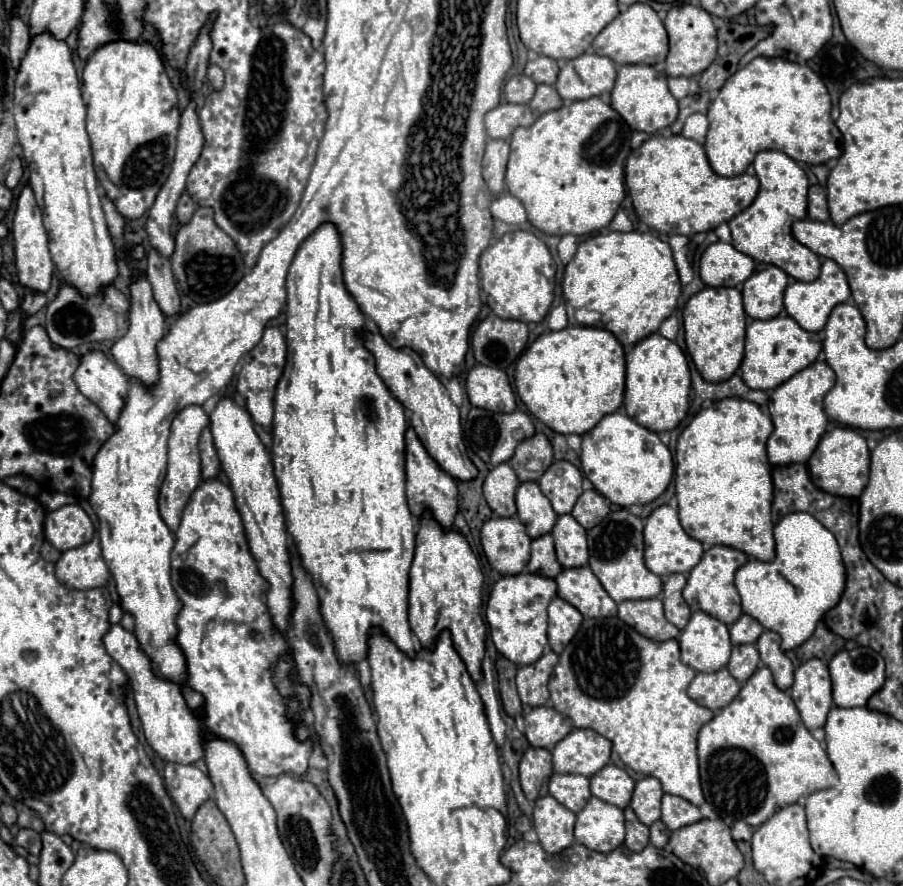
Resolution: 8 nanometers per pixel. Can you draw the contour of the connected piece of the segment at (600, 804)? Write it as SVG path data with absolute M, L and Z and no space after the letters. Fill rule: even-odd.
M591 797L585 809L577 815L575 837L591 851L609 853L625 841L623 811L597 797Z

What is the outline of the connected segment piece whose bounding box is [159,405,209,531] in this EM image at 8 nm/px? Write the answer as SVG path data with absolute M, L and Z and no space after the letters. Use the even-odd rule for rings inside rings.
M189 405L185 409L181 409L171 423L169 449L167 449L169 465L167 465L167 477L161 485L161 495L159 495L159 511L171 531L175 531L179 527L183 509L185 509L191 493L201 483L201 459L199 459L197 443L199 443L199 435L203 431L203 427L207 427L207 425L209 425L209 417L205 415L201 405Z

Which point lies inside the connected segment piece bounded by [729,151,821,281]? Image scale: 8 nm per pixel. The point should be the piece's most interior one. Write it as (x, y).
(763, 231)

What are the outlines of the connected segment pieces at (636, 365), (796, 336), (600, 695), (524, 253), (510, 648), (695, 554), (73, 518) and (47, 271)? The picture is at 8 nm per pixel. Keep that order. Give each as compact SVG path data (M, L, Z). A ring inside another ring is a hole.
M653 333L627 353L627 387L623 403L627 415L639 425L653 433L675 429L687 415L690 391L689 363L675 341L665 339L661 333Z
M773 317L767 321L753 321L747 327L747 339L745 339L745 357L741 363L743 381L751 389L769 391L785 383L785 379L793 377L797 371L811 365L821 351L821 339L815 337L815 333L809 333L799 327L799 323L793 317Z
M619 617L587 619L581 623L575 639L561 653L549 679L549 693L553 707L567 715L573 721L573 727L593 729L613 741L611 761L625 768L635 781L655 777L661 781L665 793L701 805L705 799L697 765L697 733L713 717L713 711L701 707L687 695L693 677L695 671L681 663L677 639L653 643L641 637L635 629L623 625Z
M529 231L505 233L495 245L485 249L479 259L481 289L485 293L487 305L501 319L515 319L523 323L539 323L551 303L555 289L555 261L547 245Z
M533 573L507 575L493 585L485 613L491 629L491 639L497 651L515 665L523 667L535 663L543 655L547 647L547 607L555 593L557 585L553 579L545 579Z
M661 505L659 509L655 509L645 523L645 565L659 577L667 577L673 573L689 573L703 555L703 545L689 537L681 523L679 523L679 515L673 507L669 505Z
M65 505L45 517L45 539L59 551L69 551L93 539L93 523L79 505Z
M23 185L19 197L17 197L17 207L15 207L15 217L13 217L13 243L15 243L15 265L19 271L19 281L21 285L29 289L39 289L47 291L51 287L51 277L53 277L53 261L49 255L47 247L47 231L41 221L41 209L35 203L33 191L29 185Z

